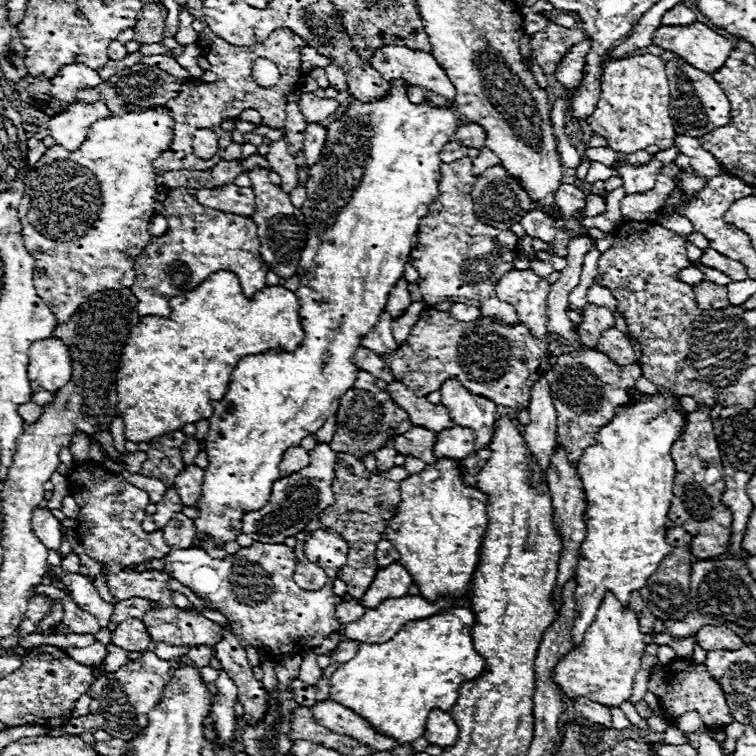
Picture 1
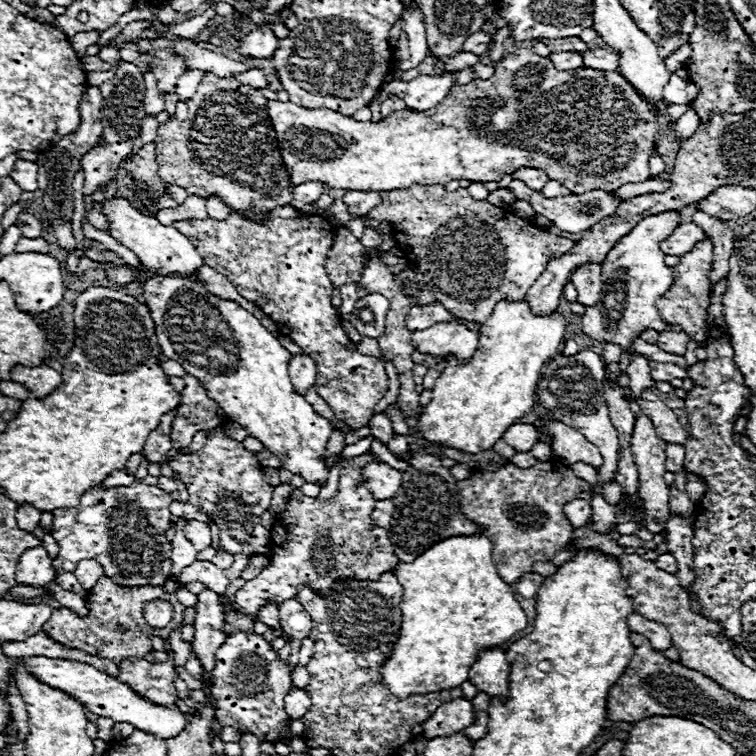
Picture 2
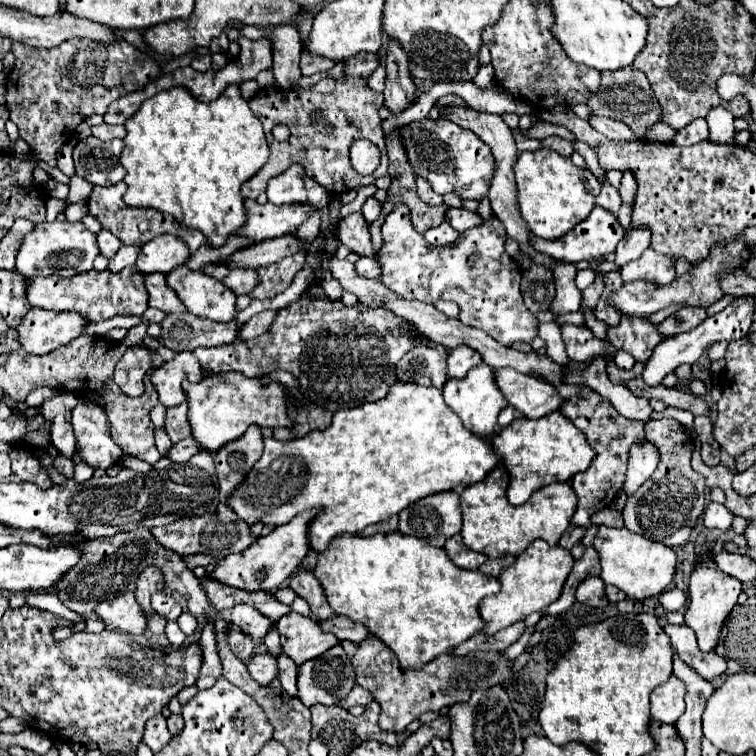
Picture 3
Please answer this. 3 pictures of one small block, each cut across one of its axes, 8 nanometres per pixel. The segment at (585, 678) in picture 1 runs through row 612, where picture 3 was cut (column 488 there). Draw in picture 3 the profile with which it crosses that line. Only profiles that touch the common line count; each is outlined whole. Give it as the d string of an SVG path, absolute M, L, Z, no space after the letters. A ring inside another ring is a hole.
M534 540L526 552L518 554L512 566L502 568L498 580L502 584L500 592L488 596L480 602L480 616L484 620L484 632L496 634L498 630L522 622L532 612L540 612L542 608L550 606L562 594L562 586L574 566L574 560L568 550L560 546L548 546L544 540Z

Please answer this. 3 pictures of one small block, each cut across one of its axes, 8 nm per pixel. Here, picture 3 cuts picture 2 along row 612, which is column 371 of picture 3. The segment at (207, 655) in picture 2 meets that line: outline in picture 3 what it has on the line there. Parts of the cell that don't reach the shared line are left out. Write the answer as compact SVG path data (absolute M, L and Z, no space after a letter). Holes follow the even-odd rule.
M371 196L362 206L362 215L368 224L372 224L379 217L381 210L381 203L374 196Z

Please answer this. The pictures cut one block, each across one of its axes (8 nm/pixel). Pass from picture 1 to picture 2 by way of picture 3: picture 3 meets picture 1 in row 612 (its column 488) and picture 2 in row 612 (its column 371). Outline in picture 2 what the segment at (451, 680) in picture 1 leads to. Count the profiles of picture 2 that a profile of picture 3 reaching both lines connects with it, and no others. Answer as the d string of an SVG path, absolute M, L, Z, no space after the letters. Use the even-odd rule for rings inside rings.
M452 536L440 540L440 544L428 548L428 552L418 556L414 562L398 562L394 576L404 588L404 600L400 604L402 628L390 658L382 666L382 678L398 698L460 686L468 680L468 670L482 648L500 646L528 626L528 618L516 600L512 586L498 576L492 562L492 540L486 536Z

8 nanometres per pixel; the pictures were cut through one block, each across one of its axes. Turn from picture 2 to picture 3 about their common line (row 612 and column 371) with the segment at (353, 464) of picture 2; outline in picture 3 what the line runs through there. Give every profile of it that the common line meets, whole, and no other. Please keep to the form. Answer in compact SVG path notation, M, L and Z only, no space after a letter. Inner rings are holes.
M350 214L340 220L340 242L348 246L358 256L376 256L372 244L370 244L370 232L368 224L362 214Z

